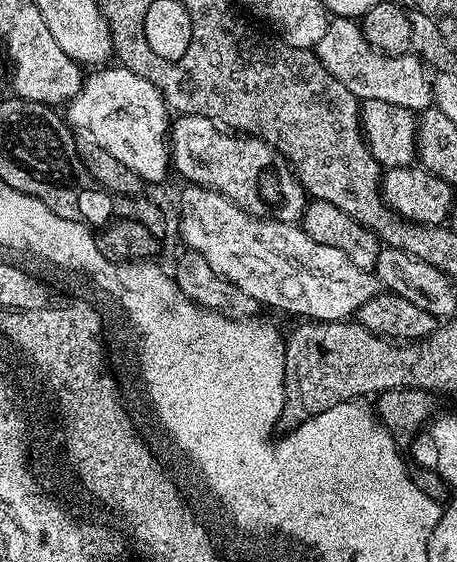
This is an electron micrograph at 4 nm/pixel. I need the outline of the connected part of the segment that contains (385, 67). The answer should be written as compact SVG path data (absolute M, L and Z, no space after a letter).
M330 18L327 33L323 33L322 39L317 42L315 54L327 73L343 81L358 100L387 101L387 105L399 105L414 113L434 106L433 85L426 64L413 53L383 55L374 51L357 19Z

